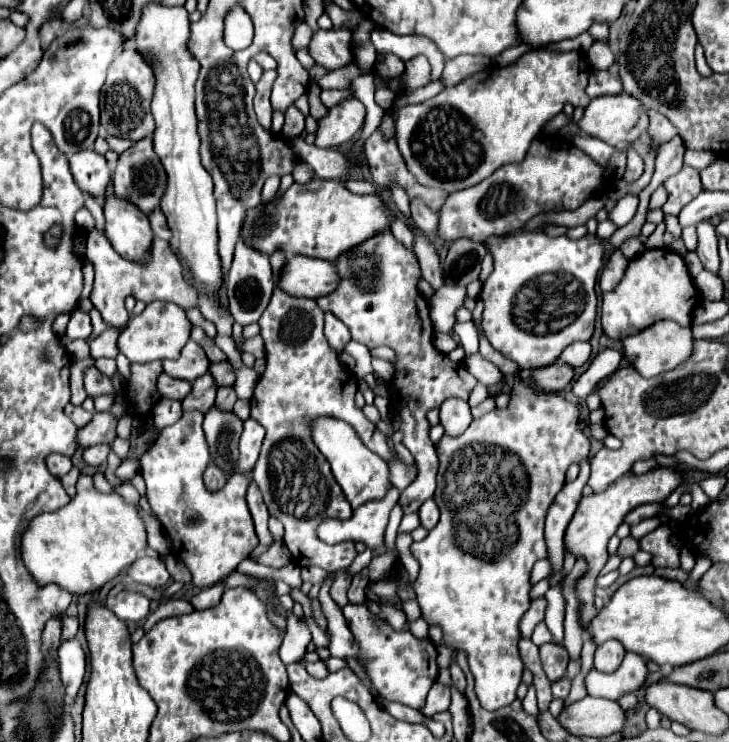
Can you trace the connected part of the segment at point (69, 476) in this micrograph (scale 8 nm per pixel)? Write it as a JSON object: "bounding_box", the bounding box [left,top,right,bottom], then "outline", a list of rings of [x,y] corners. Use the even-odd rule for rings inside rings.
{"bounding_box":[61,468,79,496],"outline":[[[71,468],[63,478],[61,478],[61,482],[63,482],[63,488],[67,490],[67,494],[69,496],[73,496],[75,494],[75,482],[77,482],[77,478],[79,478],[79,468]]]}

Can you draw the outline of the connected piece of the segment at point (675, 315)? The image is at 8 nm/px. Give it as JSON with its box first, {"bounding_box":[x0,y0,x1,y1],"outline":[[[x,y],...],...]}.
{"bounding_box":[603,248,699,340],"outline":[[[671,248],[645,250],[629,262],[621,284],[613,292],[603,294],[603,332],[613,340],[621,340],[623,336],[643,330],[649,324],[665,318],[675,320],[679,326],[691,326],[697,302],[699,294],[683,256]]]}

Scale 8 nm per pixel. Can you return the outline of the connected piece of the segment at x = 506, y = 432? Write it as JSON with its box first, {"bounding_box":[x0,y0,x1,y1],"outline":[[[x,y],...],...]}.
{"bounding_box":[411,382,589,710],"outline":[[[515,382],[513,386],[513,394],[511,394],[511,402],[509,408],[505,410],[493,410],[477,420],[471,422],[471,426],[461,434],[461,436],[443,436],[437,444],[437,454],[439,454],[439,474],[437,474],[437,490],[435,490],[435,502],[441,510],[441,518],[437,522],[437,526],[433,530],[429,530],[427,538],[421,542],[413,542],[411,544],[411,554],[415,556],[415,560],[419,562],[421,570],[419,576],[413,584],[413,590],[417,594],[417,602],[421,606],[421,616],[429,626],[439,626],[443,630],[443,644],[451,646],[451,648],[463,648],[467,652],[469,658],[469,668],[475,676],[475,692],[479,696],[479,702],[483,704],[483,708],[487,710],[497,710],[503,706],[509,706],[515,698],[517,698],[517,688],[521,684],[521,676],[523,676],[523,662],[519,658],[519,650],[517,644],[521,640],[519,636],[519,620],[521,616],[527,612],[529,608],[529,590],[531,590],[531,582],[529,582],[529,574],[531,568],[537,560],[547,558],[549,550],[545,544],[545,536],[543,536],[543,524],[545,524],[545,516],[549,506],[553,504],[555,496],[559,494],[559,490],[565,484],[565,472],[569,468],[569,464],[579,462],[583,458],[589,456],[589,438],[577,428],[577,406],[573,406],[571,402],[567,402],[565,398],[551,394],[551,392],[539,392],[531,386],[527,386],[525,382]]]}

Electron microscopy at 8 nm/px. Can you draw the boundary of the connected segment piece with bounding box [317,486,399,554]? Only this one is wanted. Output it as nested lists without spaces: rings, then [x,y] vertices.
[[[391,486],[381,500],[365,502],[359,510],[353,512],[349,520],[327,518],[317,528],[317,534],[323,542],[339,542],[339,540],[355,540],[365,542],[367,548],[373,548],[375,554],[383,554],[383,532],[389,520],[389,512],[399,500],[399,490]]]

